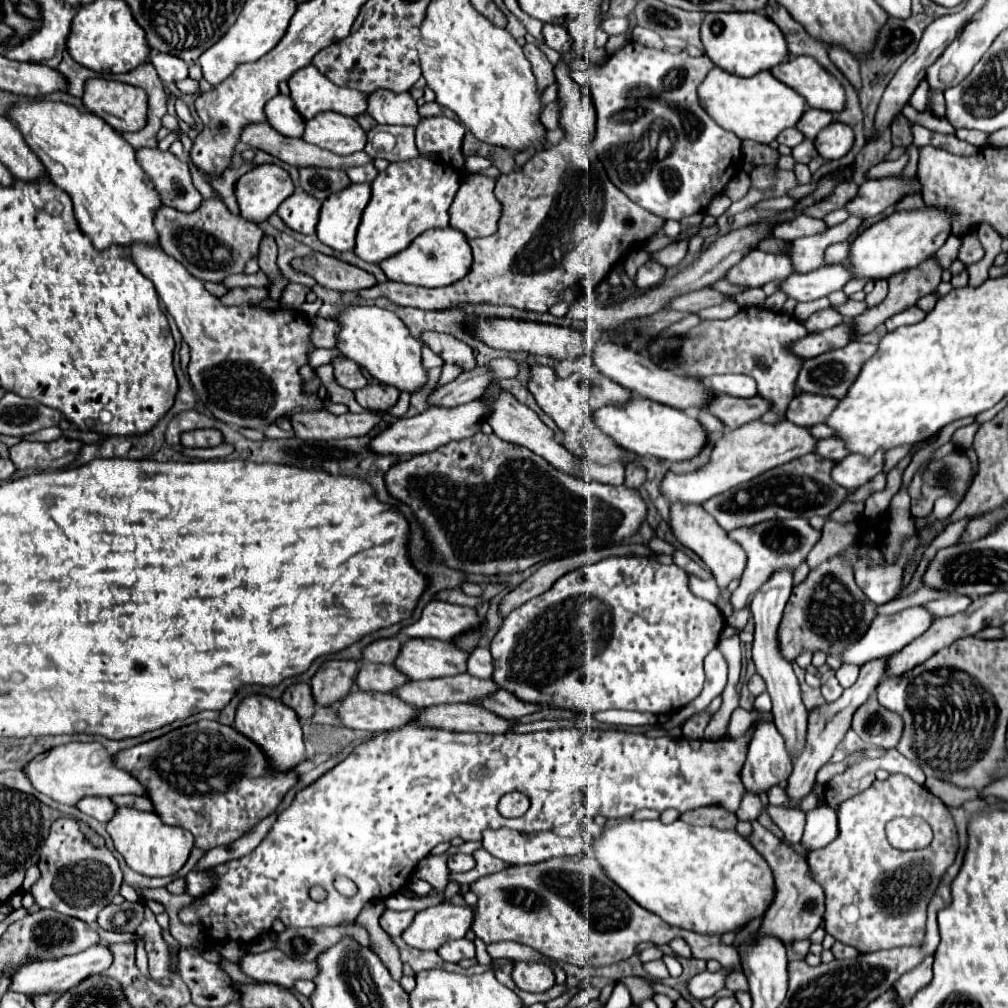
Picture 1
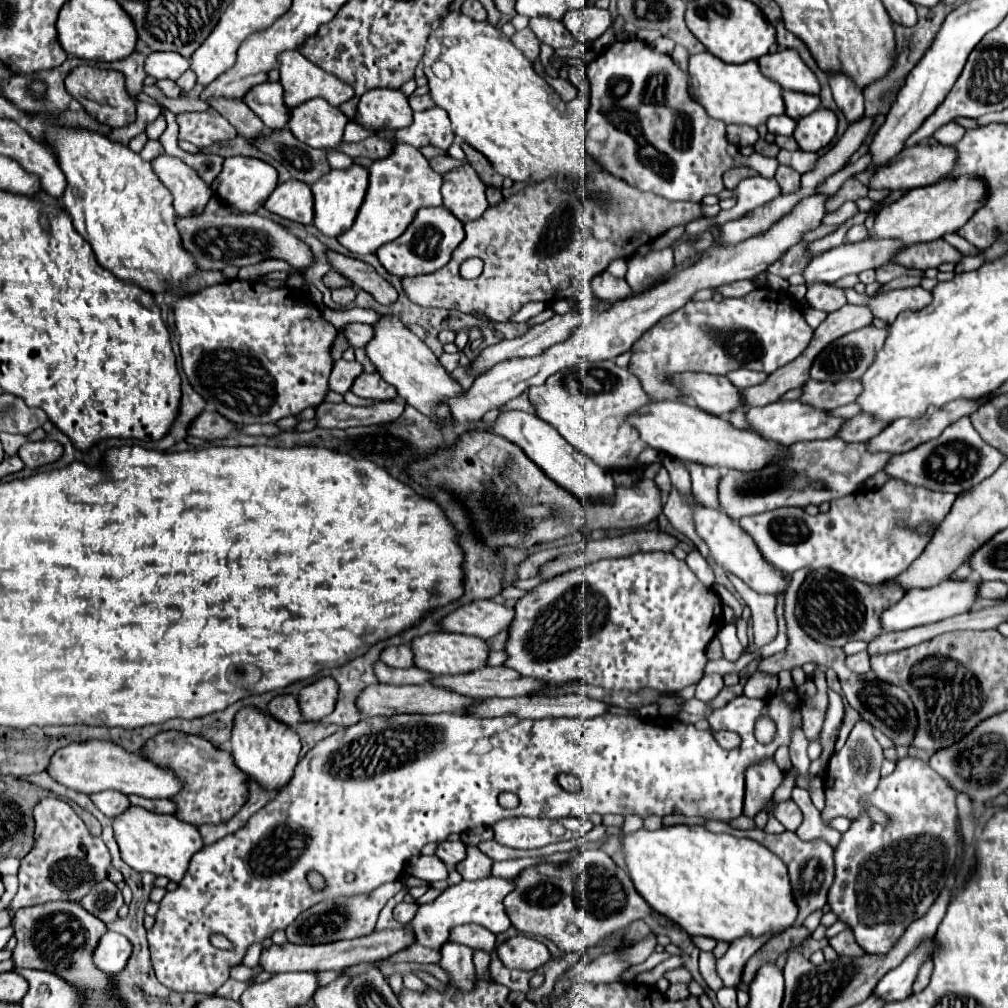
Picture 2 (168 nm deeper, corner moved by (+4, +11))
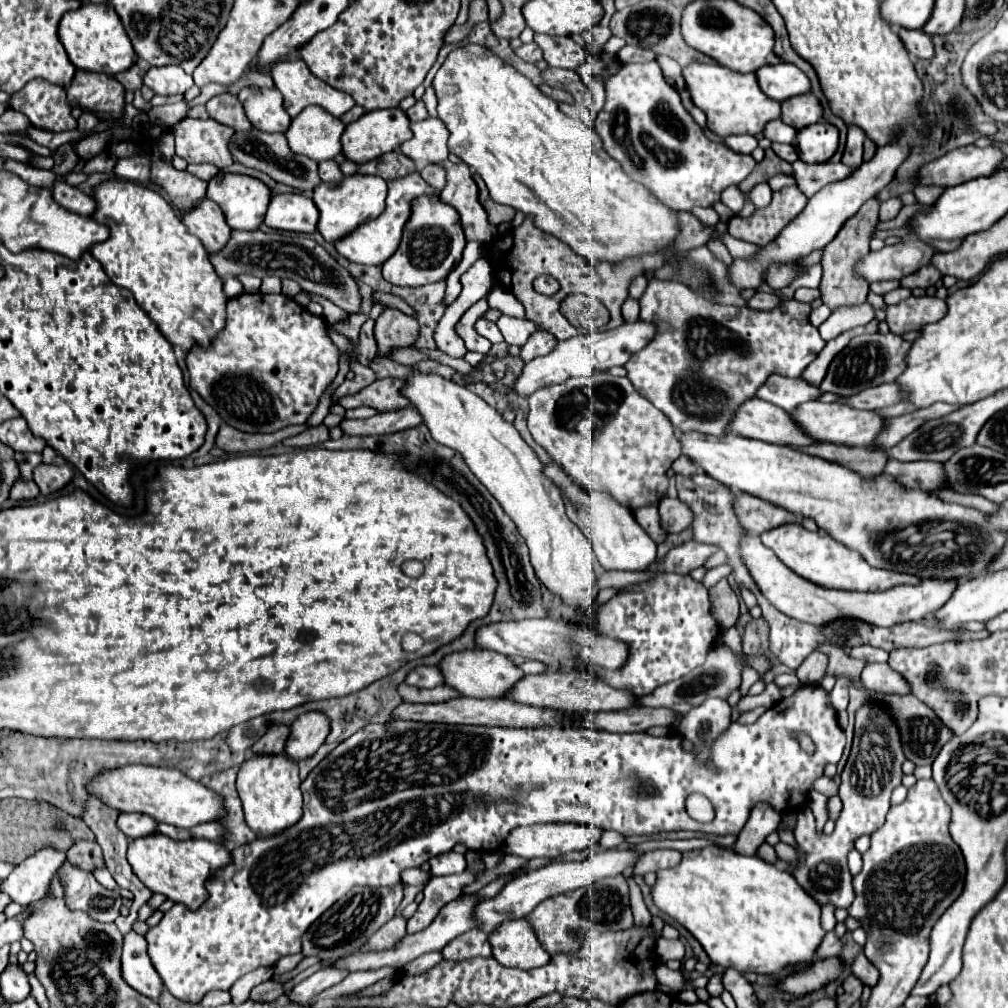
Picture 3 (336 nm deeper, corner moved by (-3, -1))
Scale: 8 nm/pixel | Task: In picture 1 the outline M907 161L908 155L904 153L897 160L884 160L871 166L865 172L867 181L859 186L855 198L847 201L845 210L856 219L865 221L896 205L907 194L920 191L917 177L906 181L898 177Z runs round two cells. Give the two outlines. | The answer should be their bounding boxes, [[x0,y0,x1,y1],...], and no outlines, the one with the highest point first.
[[865,153,908,180],[845,175,920,219]]

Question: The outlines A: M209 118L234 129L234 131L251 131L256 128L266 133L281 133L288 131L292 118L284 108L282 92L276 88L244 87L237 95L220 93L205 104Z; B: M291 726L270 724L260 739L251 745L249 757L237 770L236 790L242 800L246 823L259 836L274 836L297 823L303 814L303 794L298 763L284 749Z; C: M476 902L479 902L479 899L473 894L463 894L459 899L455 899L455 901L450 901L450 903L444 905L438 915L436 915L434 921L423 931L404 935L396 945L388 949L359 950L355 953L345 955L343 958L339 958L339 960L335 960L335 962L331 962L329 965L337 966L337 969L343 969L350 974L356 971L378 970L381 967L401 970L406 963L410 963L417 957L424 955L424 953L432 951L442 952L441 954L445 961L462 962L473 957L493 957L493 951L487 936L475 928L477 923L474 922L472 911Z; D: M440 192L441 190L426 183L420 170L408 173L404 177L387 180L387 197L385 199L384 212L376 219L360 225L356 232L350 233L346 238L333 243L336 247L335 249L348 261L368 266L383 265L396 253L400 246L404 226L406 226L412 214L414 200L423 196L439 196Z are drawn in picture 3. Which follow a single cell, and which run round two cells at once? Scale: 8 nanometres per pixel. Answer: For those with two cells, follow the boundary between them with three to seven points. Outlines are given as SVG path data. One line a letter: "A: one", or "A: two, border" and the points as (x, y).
A: two, border (237, 95), (237, 99), (243, 106), (245, 116), (253, 127)
B: two, border (284, 753), (280, 752), (275, 755), (251, 754)
C: two, border (475, 928), (458, 934), (441, 951)
D: one

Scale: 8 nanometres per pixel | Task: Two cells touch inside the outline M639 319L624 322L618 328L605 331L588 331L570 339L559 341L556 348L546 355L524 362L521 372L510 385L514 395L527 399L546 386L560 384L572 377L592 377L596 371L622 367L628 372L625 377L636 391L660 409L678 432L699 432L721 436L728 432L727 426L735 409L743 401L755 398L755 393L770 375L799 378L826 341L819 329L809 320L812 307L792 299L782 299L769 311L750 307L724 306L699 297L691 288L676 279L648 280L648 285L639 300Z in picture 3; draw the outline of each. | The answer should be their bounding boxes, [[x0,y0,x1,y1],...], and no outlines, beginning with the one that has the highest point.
[[624,279,826,436],[509,318,657,399]]

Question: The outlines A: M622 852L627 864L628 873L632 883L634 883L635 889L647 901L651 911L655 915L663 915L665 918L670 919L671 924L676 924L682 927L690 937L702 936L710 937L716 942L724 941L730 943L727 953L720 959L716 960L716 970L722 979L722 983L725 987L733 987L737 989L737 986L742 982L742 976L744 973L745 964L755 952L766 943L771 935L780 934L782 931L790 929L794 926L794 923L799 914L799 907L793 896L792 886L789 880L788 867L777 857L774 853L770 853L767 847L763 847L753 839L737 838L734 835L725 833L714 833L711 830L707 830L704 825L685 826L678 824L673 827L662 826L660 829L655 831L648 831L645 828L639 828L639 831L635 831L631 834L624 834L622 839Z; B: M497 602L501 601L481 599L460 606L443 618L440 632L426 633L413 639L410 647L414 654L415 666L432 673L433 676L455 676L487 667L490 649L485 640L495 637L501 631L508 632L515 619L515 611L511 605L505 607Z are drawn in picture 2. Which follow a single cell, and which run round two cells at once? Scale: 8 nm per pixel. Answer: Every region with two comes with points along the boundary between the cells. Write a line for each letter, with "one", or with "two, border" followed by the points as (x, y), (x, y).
A: two, border (770, 935), (760, 937), (746, 935), (730, 943)
B: two, border (442, 630), (472, 634), (484, 640)

